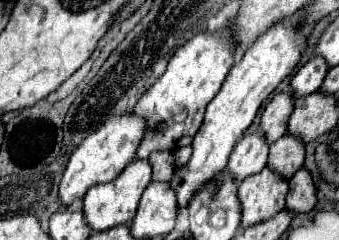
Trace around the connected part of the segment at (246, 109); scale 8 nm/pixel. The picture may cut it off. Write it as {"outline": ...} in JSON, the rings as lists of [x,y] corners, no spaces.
{"outline":[[[294,16],[288,22],[274,24],[262,38],[258,38],[244,56],[230,68],[220,92],[214,96],[214,100],[208,104],[204,124],[196,132],[192,140],[192,156],[184,166],[178,166],[172,180],[182,180],[176,188],[176,202],[178,210],[186,208],[192,200],[192,196],[214,176],[218,176],[228,162],[228,156],[244,130],[252,124],[252,120],[258,114],[258,108],[268,98],[268,94],[292,72],[292,68],[298,64],[302,52],[306,46],[306,36],[302,36],[302,30],[298,26],[298,16]]]}

